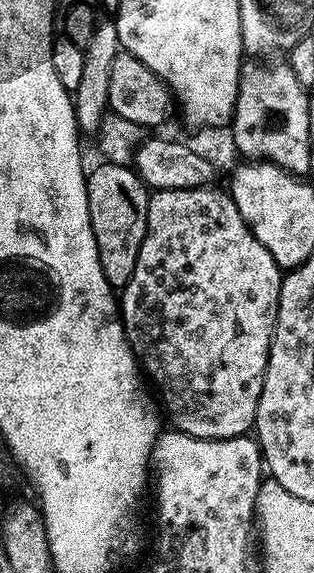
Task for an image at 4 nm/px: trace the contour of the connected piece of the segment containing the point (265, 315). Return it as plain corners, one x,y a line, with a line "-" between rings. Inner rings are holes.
212,189
157,190
149,197
148,231
142,240
142,248
138,252
138,264
134,264
134,276
130,276
128,283
122,287
118,309
122,315
128,342
136,353
137,363
142,367
143,373
147,375
150,382
150,377
152,377
151,385
153,387
156,385
160,389
158,398
162,403
162,410
167,421
169,418
172,421
169,423
175,429
195,438
239,438
247,435
256,424
256,409
262,392
268,353
272,347
272,333
278,316
282,271
270,256
270,252
266,252
262,244
258,244
258,240
252,234
252,229
242,220
231,193
219,194
218,191

